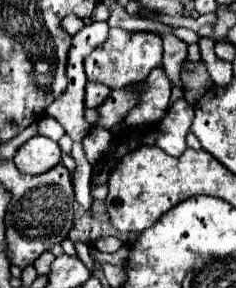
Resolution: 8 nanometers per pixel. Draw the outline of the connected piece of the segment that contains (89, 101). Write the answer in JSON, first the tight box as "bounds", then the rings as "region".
{"bounds":[85,83,111,109],"region":[[[87,83],[85,105],[97,109],[97,107],[103,105],[103,101],[109,97],[109,93],[111,93],[111,89],[107,85],[103,85],[103,83]]]}

